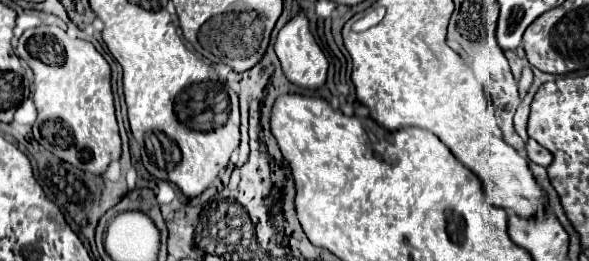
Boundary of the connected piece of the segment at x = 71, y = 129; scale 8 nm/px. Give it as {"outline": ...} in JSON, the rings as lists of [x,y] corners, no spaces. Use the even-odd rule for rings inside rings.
{"outline":[[[37,26],[25,30],[19,38],[17,54],[29,64],[37,82],[33,98],[39,112],[33,124],[35,140],[57,158],[77,166],[83,172],[103,174],[113,160],[121,158],[121,136],[111,92],[111,66],[107,64],[107,60],[95,50],[91,42],[85,42],[81,38],[69,38],[67,32],[57,26]]]}

